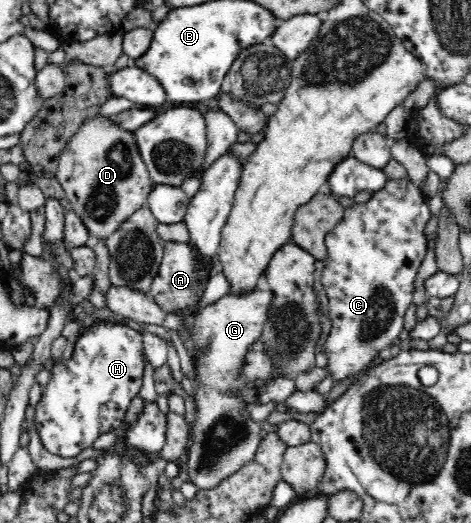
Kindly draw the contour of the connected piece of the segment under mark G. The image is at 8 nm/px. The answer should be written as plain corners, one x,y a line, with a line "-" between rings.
112,286
106,293
106,304
114,313
174,331
190,357
194,370
191,395
194,421
189,429
186,473
190,483
196,485
197,489
218,487
224,479
254,461
260,447
263,429
258,421
252,419
244,396
238,395
250,389
250,382
242,369
246,365
250,347
259,341
272,296
270,290
261,291
260,287
242,297
226,294
195,314
180,316
166,312
150,294
138,290

